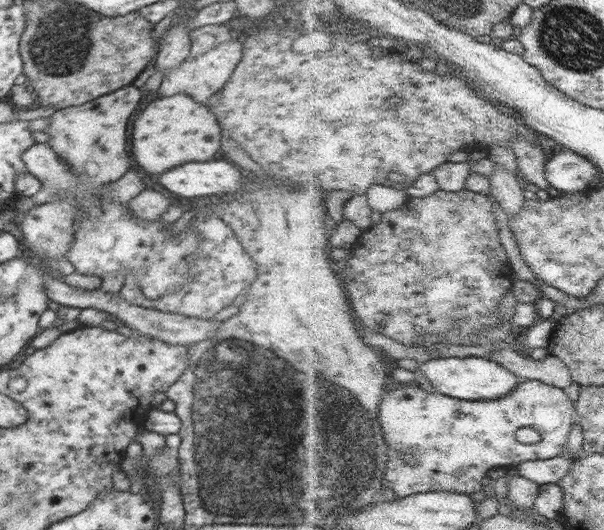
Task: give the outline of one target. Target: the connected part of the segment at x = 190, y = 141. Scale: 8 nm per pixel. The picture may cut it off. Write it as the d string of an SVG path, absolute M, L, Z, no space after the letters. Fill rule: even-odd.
M179 93L158 97L141 110L133 124L132 144L135 162L143 170L160 175L185 163L211 160L221 148L221 130L217 126L217 118L207 106L197 104L191 96Z

